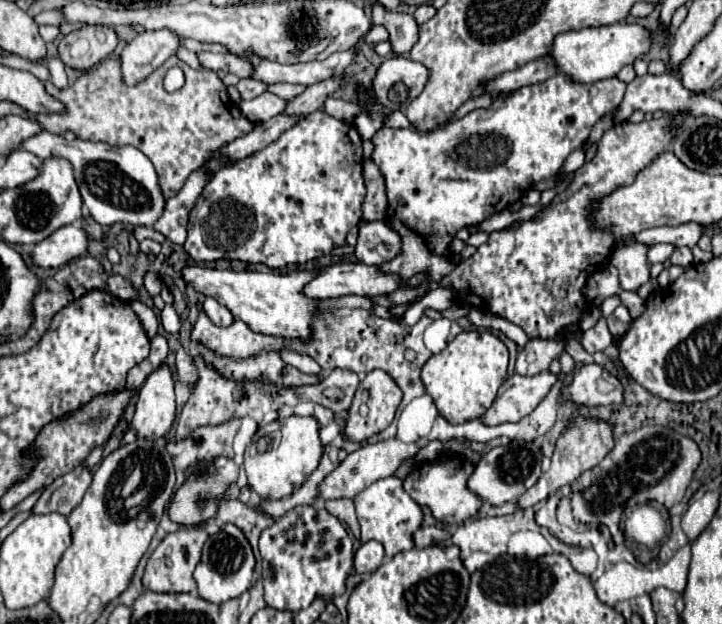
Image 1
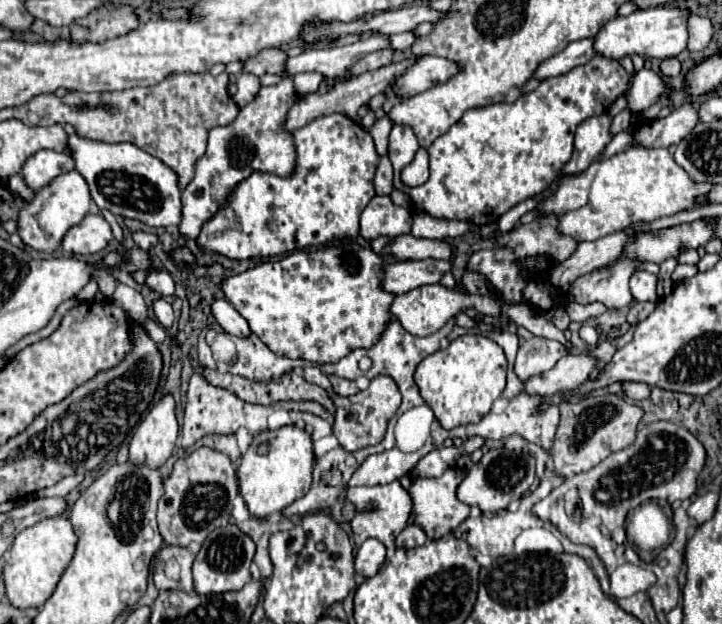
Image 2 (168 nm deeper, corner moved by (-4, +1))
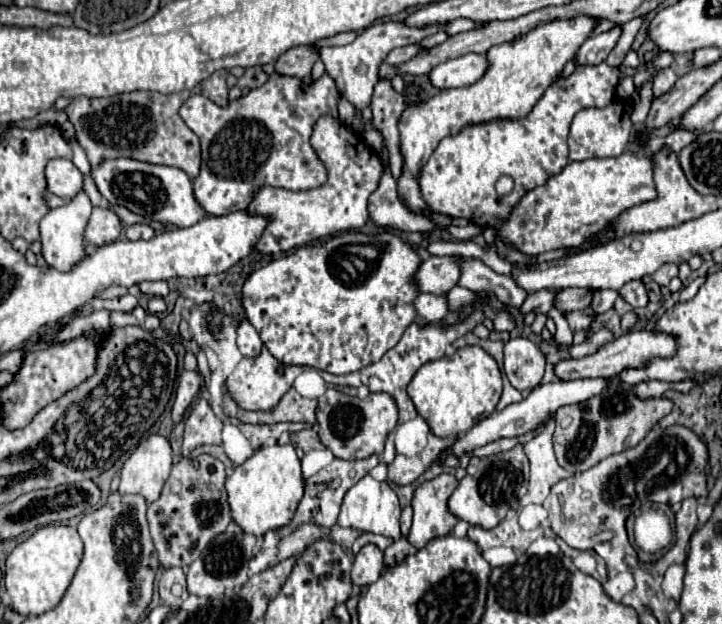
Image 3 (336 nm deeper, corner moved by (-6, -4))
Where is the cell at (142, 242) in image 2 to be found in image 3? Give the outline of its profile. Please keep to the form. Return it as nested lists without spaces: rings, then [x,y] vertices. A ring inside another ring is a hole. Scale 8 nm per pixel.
[[[131,225],[127,227],[127,239],[129,241],[139,241],[139,239],[151,239],[155,233],[149,225]]]

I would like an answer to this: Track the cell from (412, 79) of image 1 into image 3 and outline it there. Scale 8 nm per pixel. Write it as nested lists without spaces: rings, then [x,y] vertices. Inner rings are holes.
[[[467,53],[463,57],[445,61],[429,73],[429,81],[437,89],[453,89],[473,85],[483,77],[487,69],[487,59],[477,53]]]

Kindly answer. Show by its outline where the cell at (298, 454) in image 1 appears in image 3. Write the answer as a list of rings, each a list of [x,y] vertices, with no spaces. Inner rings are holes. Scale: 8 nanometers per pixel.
[[[291,443],[257,449],[245,463],[235,467],[227,477],[225,489],[229,493],[231,515],[235,523],[253,535],[265,535],[269,529],[279,529],[291,521],[299,501],[303,499],[305,479],[301,473],[301,459]]]

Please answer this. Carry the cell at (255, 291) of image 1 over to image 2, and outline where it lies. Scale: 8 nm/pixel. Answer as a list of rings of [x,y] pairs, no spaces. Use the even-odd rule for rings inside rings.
[[[337,240],[335,246],[329,244],[319,250],[297,250],[283,258],[267,260],[243,274],[223,280],[223,292],[227,302],[231,302],[249,322],[251,332],[257,334],[263,344],[273,348],[273,352],[315,364],[335,364],[353,348],[371,348],[381,338],[385,324],[393,318],[389,304],[393,304],[395,298],[383,290],[383,256],[369,246],[361,246],[357,240]]]

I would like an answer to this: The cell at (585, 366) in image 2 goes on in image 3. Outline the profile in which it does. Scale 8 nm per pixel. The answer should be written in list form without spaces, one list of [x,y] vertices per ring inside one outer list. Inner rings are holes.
[[[633,329],[609,343],[601,345],[591,355],[585,355],[581,359],[559,359],[555,365],[555,375],[561,381],[573,381],[573,379],[585,379],[585,377],[615,377],[619,371],[623,371],[627,367],[639,367],[639,365],[645,365],[653,357],[671,357],[673,353],[675,353],[673,337],[667,337],[663,333]]]

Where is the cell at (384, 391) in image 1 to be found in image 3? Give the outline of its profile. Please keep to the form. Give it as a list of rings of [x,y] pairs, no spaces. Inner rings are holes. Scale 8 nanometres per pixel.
[[[329,387],[327,393],[319,397],[319,437],[323,445],[339,459],[365,459],[369,455],[381,453],[387,433],[397,425],[397,417],[399,411],[395,399],[389,393],[369,393],[367,399],[359,399]]]

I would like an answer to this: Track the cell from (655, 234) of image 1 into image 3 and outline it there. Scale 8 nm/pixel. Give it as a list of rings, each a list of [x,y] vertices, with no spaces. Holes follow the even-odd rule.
[[[541,289],[541,291],[537,291],[537,293],[533,293],[533,295],[529,295],[525,299],[525,303],[521,305],[521,311],[523,313],[529,313],[529,311],[547,313],[553,307],[553,303],[555,303],[555,295],[557,295],[557,291]]]

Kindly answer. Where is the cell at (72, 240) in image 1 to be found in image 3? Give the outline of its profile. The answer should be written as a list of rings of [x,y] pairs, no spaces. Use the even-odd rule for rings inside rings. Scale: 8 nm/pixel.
[[[93,207],[93,213],[85,227],[85,243],[91,243],[95,247],[113,243],[119,237],[119,231],[121,231],[121,221],[113,211]]]

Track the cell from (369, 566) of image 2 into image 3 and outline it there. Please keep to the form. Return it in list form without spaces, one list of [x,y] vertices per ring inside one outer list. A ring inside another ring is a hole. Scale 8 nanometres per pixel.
[[[365,545],[357,555],[351,571],[351,579],[355,585],[365,587],[379,579],[383,571],[383,551],[377,545]]]

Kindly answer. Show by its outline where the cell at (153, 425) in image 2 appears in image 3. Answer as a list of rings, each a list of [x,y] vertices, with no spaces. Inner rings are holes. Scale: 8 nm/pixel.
[[[147,435],[121,469],[119,493],[139,493],[147,503],[155,501],[171,471],[173,449],[165,435]]]

